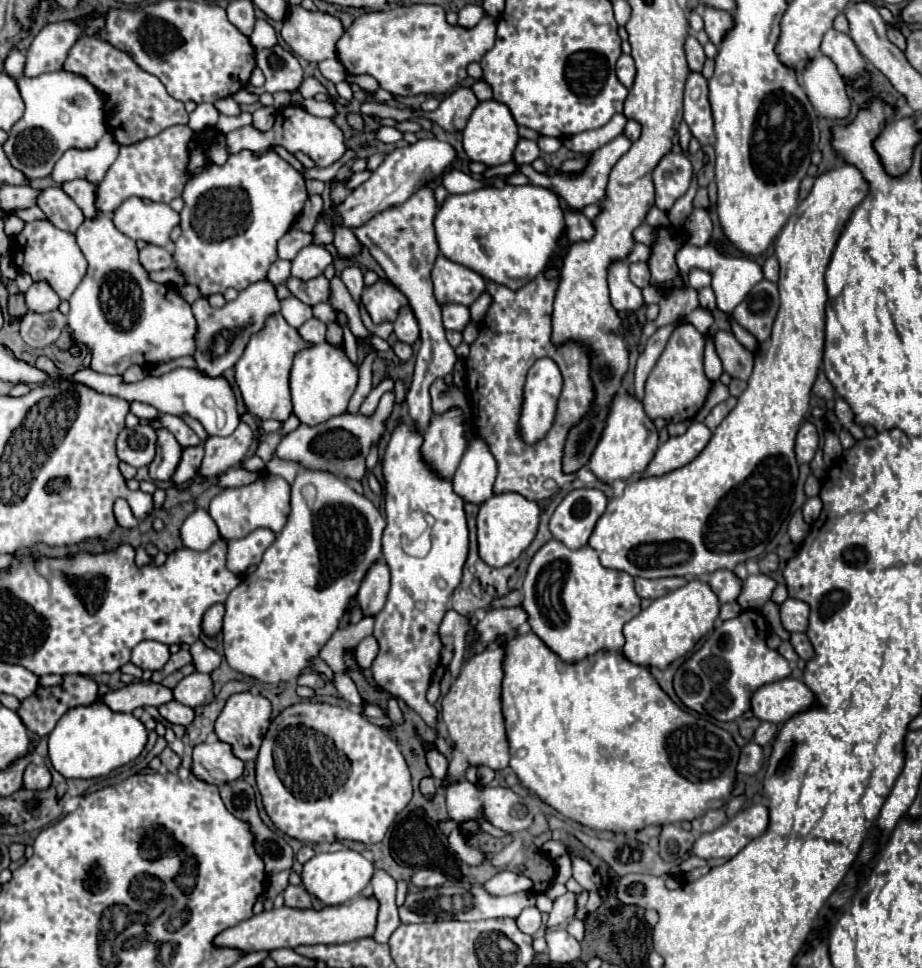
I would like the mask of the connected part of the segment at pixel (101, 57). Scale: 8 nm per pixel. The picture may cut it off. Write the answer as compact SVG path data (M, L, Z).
M93 36L77 38L77 42L71 46L67 54L63 70L83 76L91 86L97 88L99 94L103 94L105 98L103 108L107 112L107 130L121 146L137 144L145 138L153 138L161 134L169 126L189 122L189 114L185 106L179 100L171 98L165 86L155 76L141 70L131 60L131 56L115 50L109 42L103 42Z

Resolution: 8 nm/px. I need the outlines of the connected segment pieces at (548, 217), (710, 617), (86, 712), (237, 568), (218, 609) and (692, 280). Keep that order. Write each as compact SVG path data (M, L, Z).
M507 184L503 188L483 186L467 194L449 194L439 206L439 212L435 216L435 230L439 250L443 252L445 258L475 270L485 280L503 284L511 290L519 290L549 264L551 252L555 250L563 230L563 210L559 198L551 190L535 184L525 186Z
M691 580L685 586L657 598L649 608L641 610L639 616L629 620L623 628L625 646L623 654L627 660L639 666L667 668L673 660L685 656L695 648L695 644L713 630L715 618L719 616L719 598L707 582Z
M103 700L65 712L49 734L49 760L65 778L97 778L135 760L147 744L147 728L139 718L113 712Z
M257 528L241 540L227 542L227 568L233 574L245 572L249 566L261 562L261 554L273 544L275 534L269 528Z
M213 604L205 616L203 616L203 632L207 636L215 636L221 630L221 622L223 622L223 614L225 614L225 606L223 604Z
M691 270L689 272L689 286L693 286L695 290L709 286L711 284L711 274L705 270Z

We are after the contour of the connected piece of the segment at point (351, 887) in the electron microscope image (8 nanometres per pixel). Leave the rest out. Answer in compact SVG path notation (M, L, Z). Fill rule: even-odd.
M341 850L341 852L321 852L315 854L309 862L303 864L303 886L307 888L309 894L317 896L323 904L335 906L335 904L345 904L357 894L365 890L365 886L371 882L375 868L373 862L367 860L363 854L355 850Z

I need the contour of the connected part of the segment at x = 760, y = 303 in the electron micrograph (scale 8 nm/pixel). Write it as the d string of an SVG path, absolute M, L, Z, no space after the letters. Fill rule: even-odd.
M769 280L757 282L747 298L733 310L733 320L751 332L757 342L765 342L771 334L771 324L779 310L777 284Z

